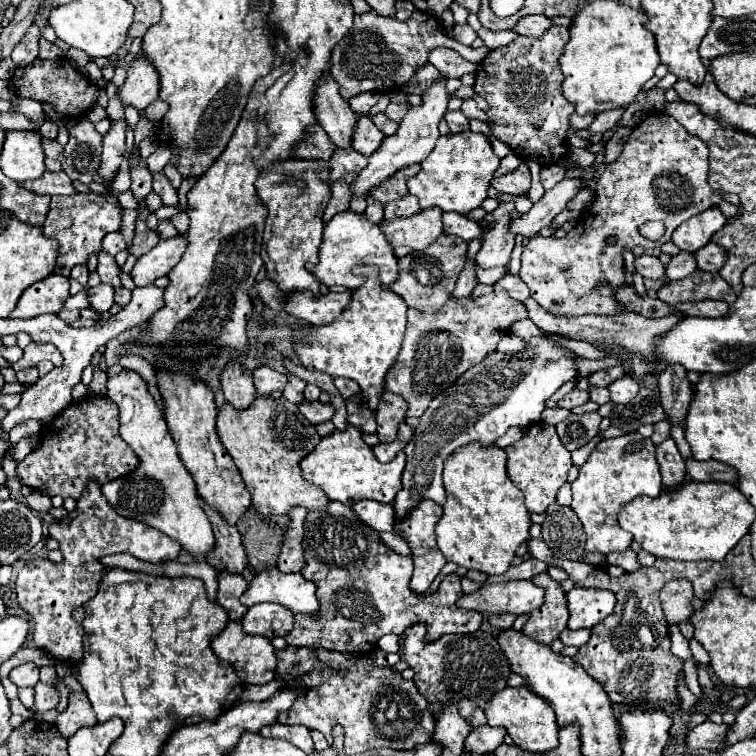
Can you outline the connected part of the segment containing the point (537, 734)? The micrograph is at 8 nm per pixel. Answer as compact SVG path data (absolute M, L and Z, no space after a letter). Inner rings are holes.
M509 686L507 690L501 690L499 694L495 694L495 698L491 698L491 702L487 704L485 716L487 716L487 724L507 728L507 734L515 740L515 744L519 744L527 752L545 754L555 750L557 746L559 726L555 722L555 712L545 698L539 698L527 686L521 686L521 688Z

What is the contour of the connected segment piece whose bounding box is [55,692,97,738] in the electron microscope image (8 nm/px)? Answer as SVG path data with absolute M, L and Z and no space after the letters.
M83 692L69 696L69 706L57 716L55 726L63 738L71 738L83 726L95 726L95 712Z

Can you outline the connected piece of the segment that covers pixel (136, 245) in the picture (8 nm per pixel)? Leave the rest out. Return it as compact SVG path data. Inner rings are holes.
M137 220L137 228L135 228L135 238L131 244L131 254L135 254L135 258L143 256L145 252L149 252L153 246L157 246L159 242L159 234L151 232L143 220Z

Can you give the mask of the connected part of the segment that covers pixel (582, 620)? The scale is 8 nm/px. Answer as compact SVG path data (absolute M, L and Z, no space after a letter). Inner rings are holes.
M573 588L567 592L569 602L569 628L593 628L615 608L615 594L609 590Z

